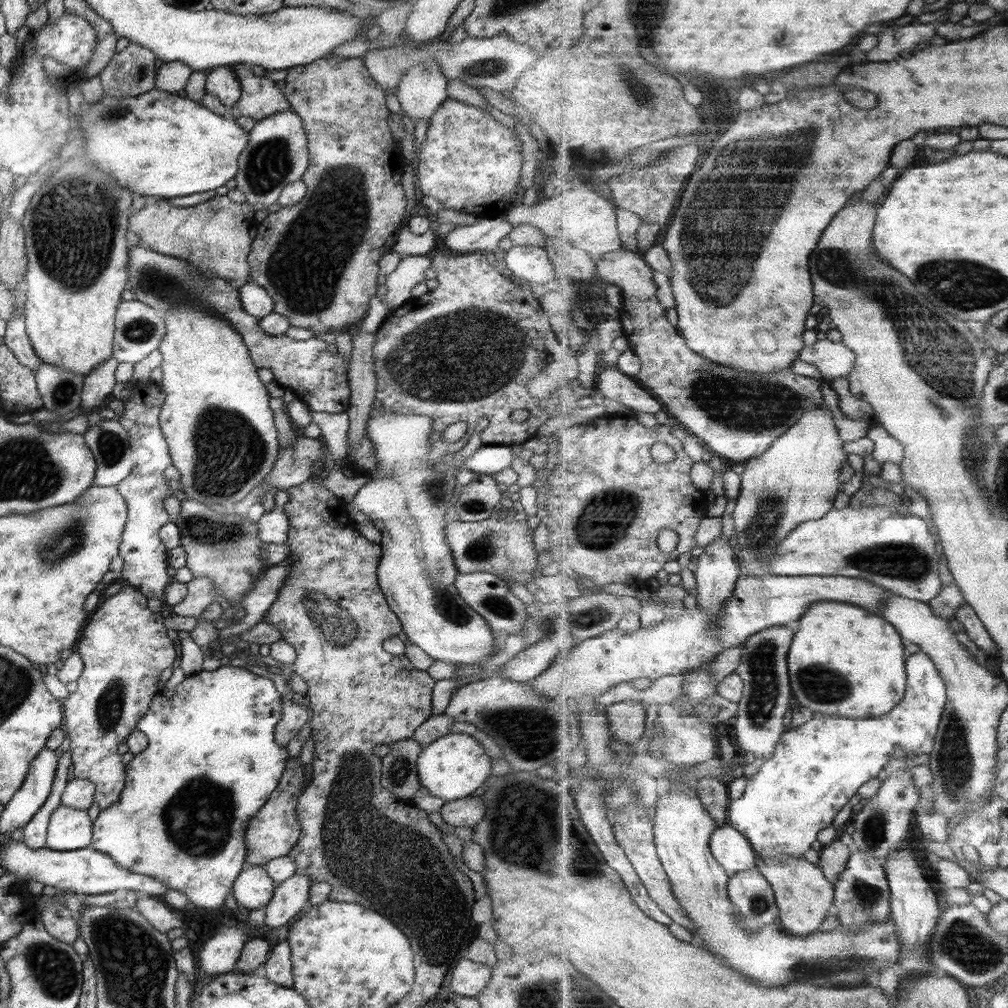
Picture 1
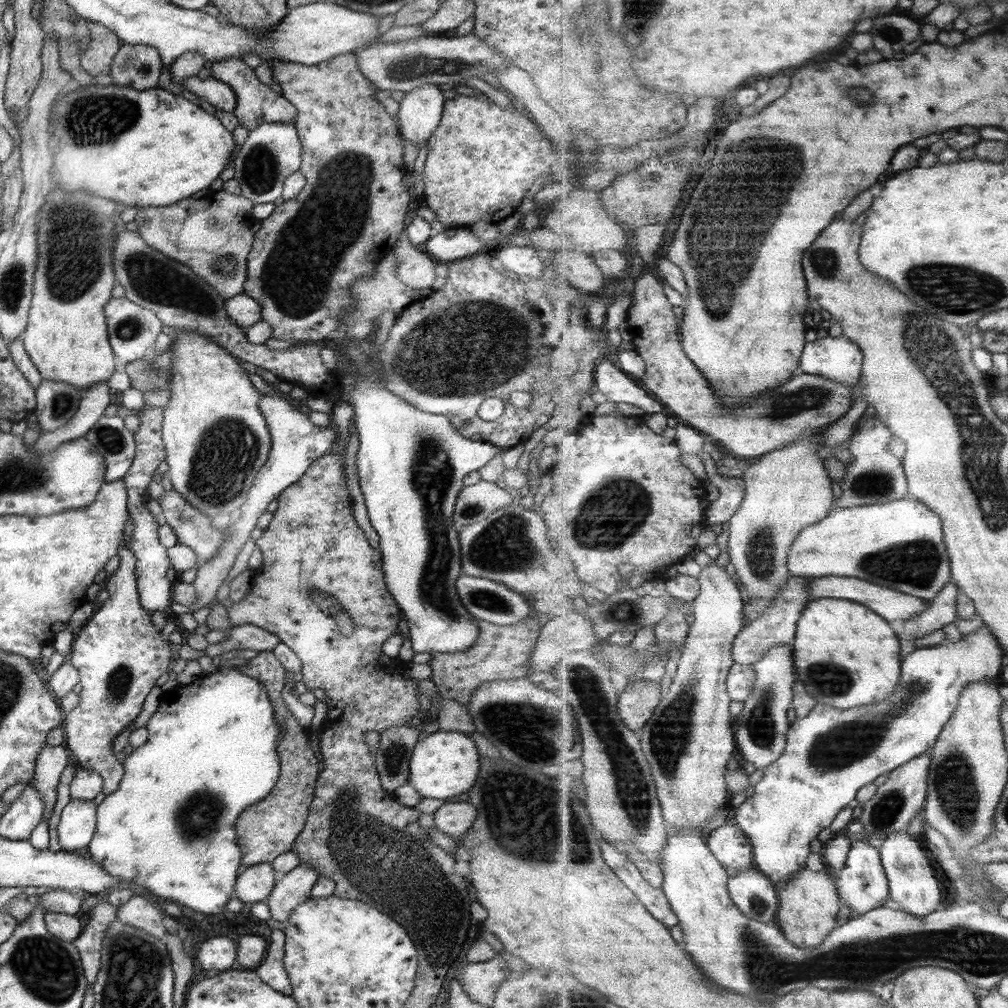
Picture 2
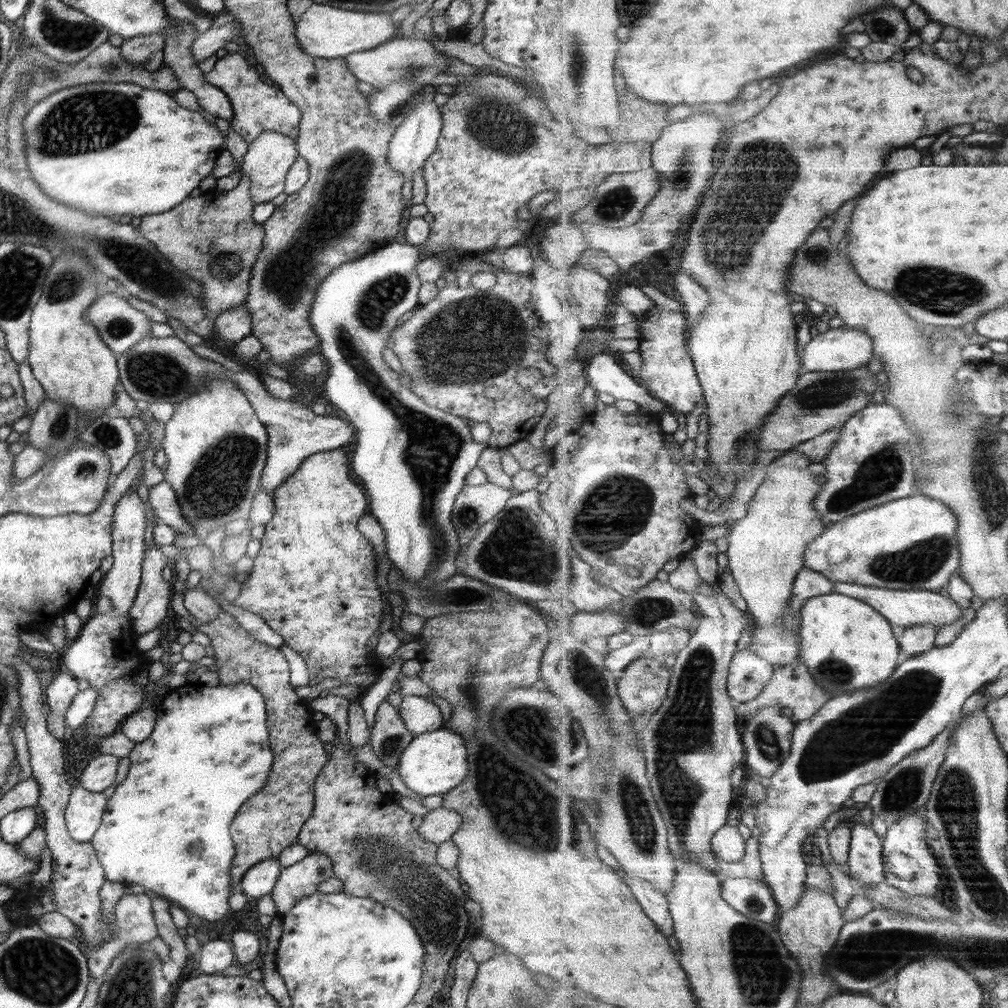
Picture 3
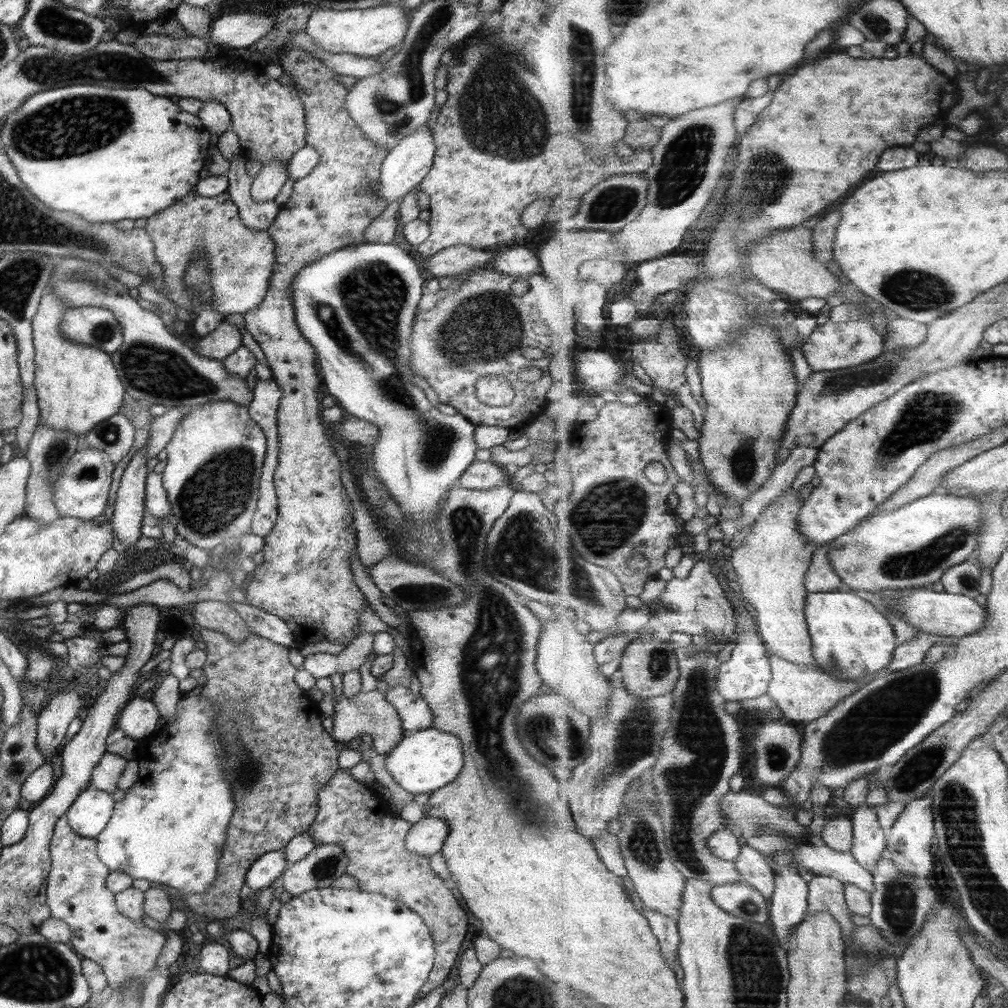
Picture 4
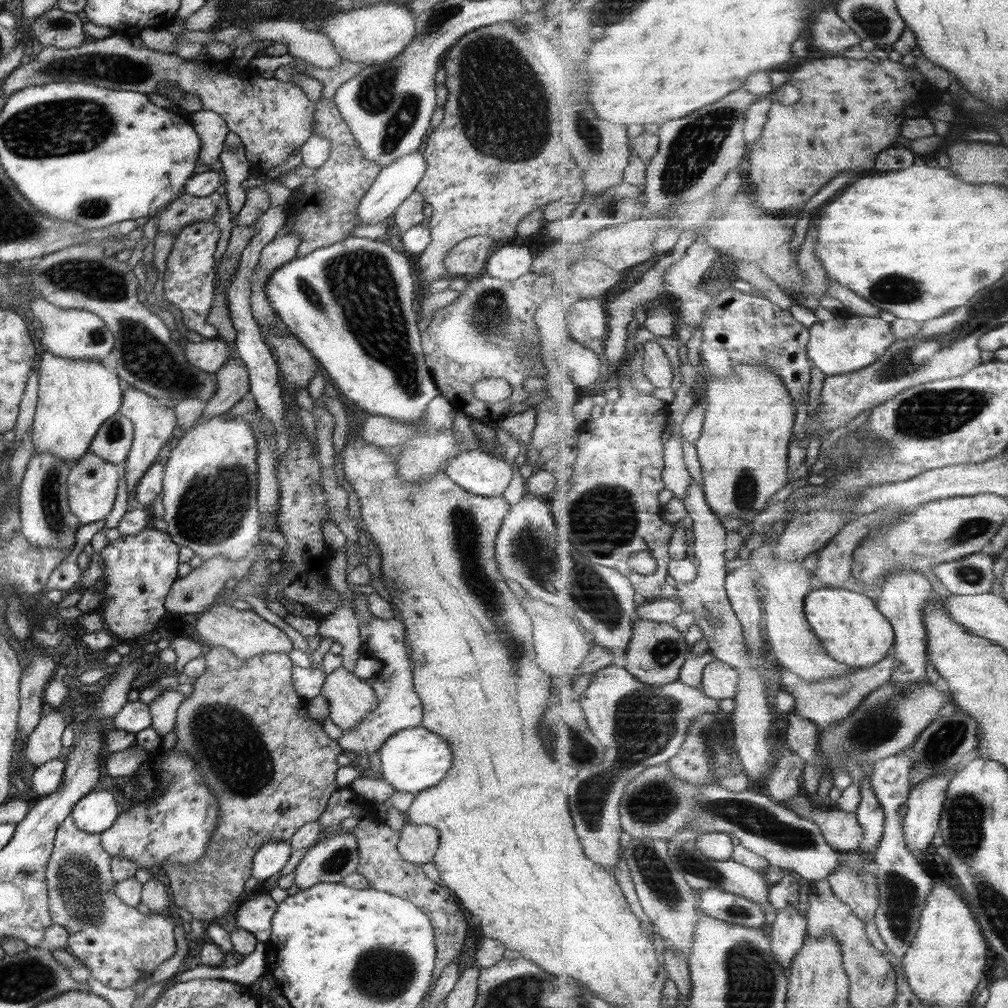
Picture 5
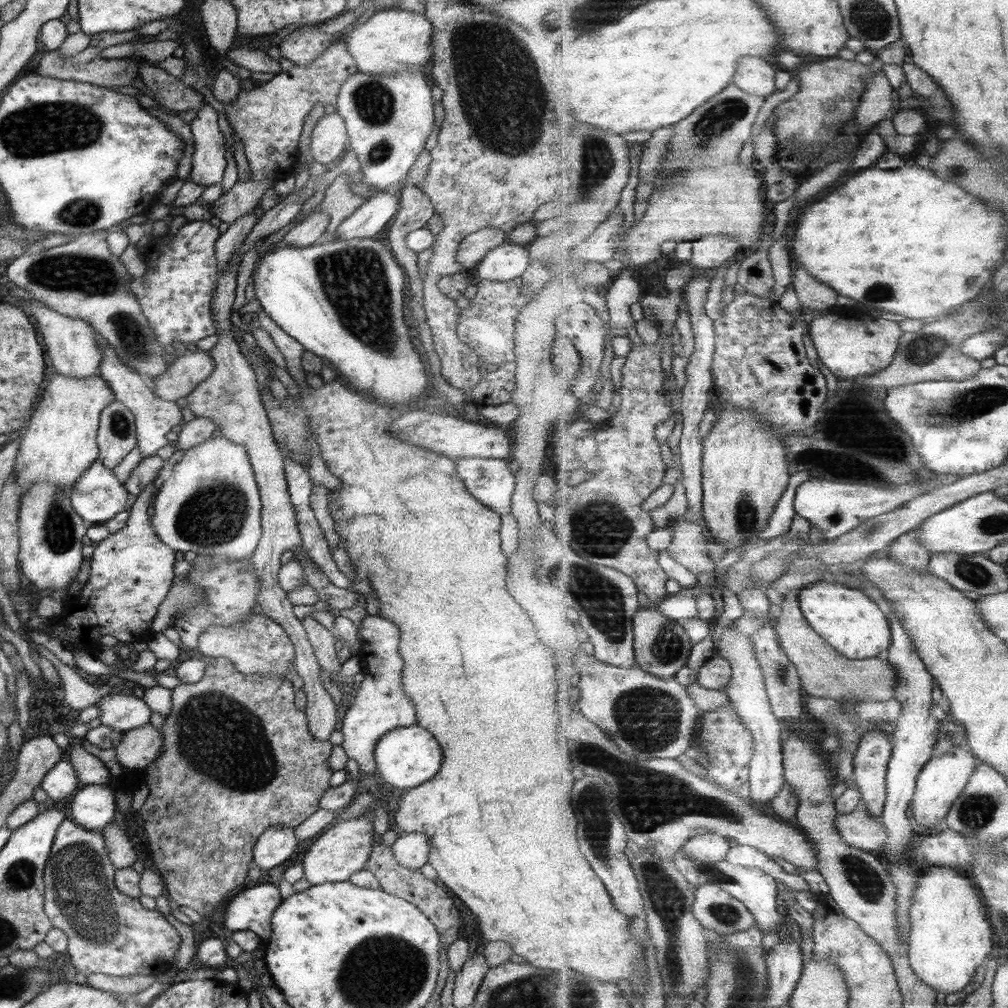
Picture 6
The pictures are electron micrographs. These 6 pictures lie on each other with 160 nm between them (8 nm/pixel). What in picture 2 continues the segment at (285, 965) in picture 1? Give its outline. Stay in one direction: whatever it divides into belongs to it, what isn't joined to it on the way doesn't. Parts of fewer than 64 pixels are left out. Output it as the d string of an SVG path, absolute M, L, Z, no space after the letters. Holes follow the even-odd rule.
M272 930L269 936L269 946L267 946L264 958L254 971L255 974L269 988L290 996L290 982L283 968L284 933L281 930Z

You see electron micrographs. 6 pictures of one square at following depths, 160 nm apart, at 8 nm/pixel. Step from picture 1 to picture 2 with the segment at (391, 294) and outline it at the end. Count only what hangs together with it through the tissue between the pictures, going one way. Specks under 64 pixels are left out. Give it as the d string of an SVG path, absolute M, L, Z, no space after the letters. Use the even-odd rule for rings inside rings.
M400 233L392 252L398 258L396 268L398 281L405 283L411 290L430 288L436 277L433 271L435 261L421 248L413 246L407 240L406 233Z

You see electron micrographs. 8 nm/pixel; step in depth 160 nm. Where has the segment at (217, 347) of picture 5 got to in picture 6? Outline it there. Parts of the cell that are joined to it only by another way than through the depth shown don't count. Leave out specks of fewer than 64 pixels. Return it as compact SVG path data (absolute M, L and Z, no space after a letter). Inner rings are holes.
M186 351L148 383L157 398L175 403L203 382L212 370L213 361L205 351Z

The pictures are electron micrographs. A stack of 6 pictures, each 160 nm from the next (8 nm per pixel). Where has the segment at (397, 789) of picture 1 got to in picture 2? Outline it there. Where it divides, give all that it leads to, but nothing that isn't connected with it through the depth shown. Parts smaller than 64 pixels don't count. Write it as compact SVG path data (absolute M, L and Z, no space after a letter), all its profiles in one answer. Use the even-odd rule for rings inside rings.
M407 725L390 726L378 732L373 761L383 790L391 792L407 783L410 754L419 739L418 730Z

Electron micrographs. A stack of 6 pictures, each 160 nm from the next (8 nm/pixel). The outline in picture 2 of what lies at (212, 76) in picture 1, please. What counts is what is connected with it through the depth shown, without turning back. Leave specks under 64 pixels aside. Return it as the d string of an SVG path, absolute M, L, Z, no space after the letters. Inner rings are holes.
M195 75L191 78L185 78L180 85L196 97L203 98L207 104L211 104L216 110L232 113L235 108L236 98L234 92L229 86L212 77L199 80Z

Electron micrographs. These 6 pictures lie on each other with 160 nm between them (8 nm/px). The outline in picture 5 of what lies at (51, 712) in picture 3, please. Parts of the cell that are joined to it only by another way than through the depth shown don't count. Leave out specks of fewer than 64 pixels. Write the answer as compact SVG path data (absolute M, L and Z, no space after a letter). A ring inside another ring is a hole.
M50 712L39 719L24 742L22 754L33 767L57 758L61 752L61 732L66 724L61 715Z

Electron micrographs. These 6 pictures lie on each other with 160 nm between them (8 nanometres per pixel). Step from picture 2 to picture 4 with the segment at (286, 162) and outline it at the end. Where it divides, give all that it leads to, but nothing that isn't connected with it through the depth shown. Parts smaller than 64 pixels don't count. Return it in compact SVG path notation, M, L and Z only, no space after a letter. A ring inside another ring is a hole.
M272 158L259 169L259 172L253 176L253 182L250 186L250 197L253 203L268 204L273 201L279 188L287 179L283 172L283 160Z

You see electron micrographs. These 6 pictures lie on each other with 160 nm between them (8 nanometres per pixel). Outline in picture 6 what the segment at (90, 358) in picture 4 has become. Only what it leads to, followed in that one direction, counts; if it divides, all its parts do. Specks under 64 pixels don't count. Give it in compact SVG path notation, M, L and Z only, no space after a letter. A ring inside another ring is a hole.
M58 372L53 374L34 406L15 457L12 474L21 495L35 483L49 483L57 489L71 490L91 462L97 460L99 414L113 402L113 398L105 381L96 374L87 378L69 378Z

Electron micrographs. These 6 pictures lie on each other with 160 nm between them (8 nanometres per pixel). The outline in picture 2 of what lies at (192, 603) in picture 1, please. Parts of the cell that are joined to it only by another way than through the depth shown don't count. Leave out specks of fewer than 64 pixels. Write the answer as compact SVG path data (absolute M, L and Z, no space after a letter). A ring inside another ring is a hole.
M260 393L258 400L261 417L265 419L267 431L269 431L269 435L271 436L271 450L269 450L263 466L261 466L261 469L253 478L253 484L251 484L251 488L247 491L246 498L238 510L238 519L228 525L226 529L227 536L225 536L223 544L219 546L217 554L197 566L196 577L192 582L196 601L191 606L170 603L169 608L177 615L182 612L192 613L204 607L215 598L215 591L219 588L223 580L227 578L227 574L229 574L229 570L231 570L231 566L235 562L235 557L239 555L241 548L247 542L250 536L249 532L253 530L259 516L265 512L266 506L272 500L276 500L277 495L281 491L297 482L313 460L328 454L336 440L337 433L335 427L329 424L324 428L317 428L315 424L309 422L309 418L307 418L308 411L296 405L296 403L289 401L286 397L282 398L277 394L268 396Z

